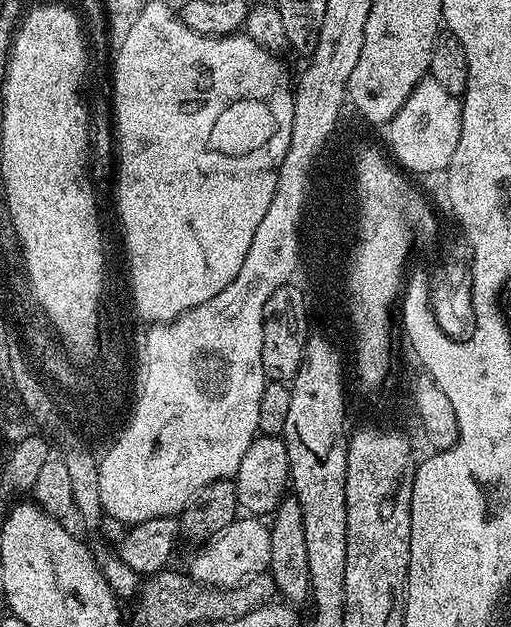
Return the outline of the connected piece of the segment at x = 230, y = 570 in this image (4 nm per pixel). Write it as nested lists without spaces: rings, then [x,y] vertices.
[[[240,516],[226,528],[209,533],[206,541],[196,550],[192,563],[186,567],[192,581],[201,582],[204,586],[237,586],[255,574],[268,570],[270,564],[270,526],[267,521],[256,516]]]

